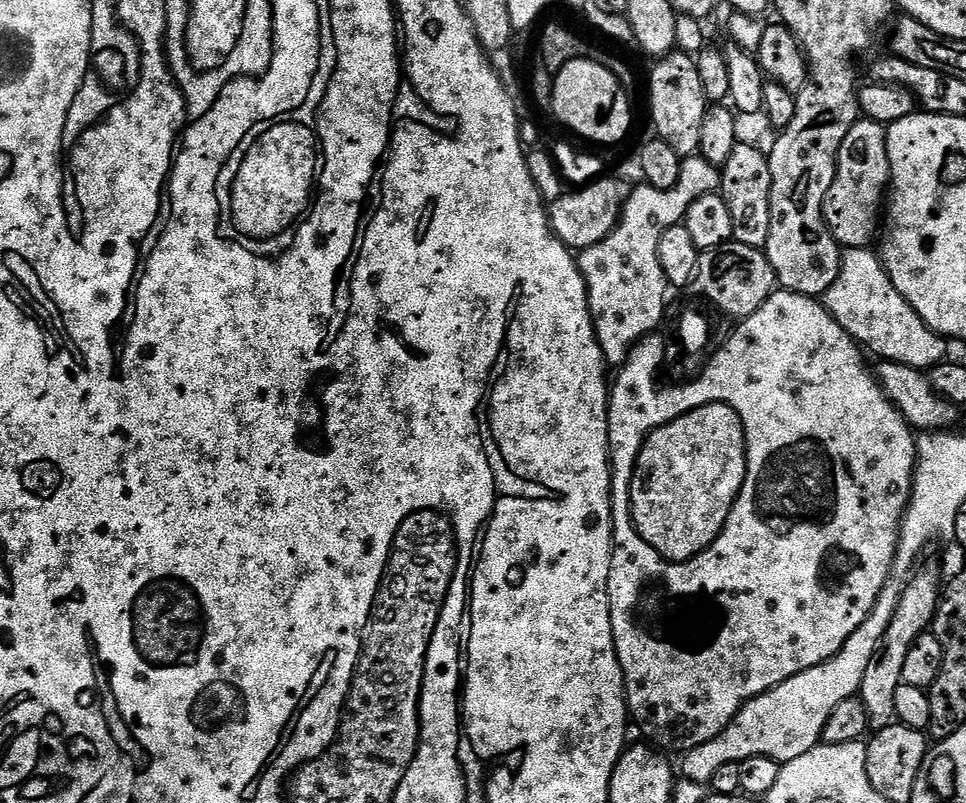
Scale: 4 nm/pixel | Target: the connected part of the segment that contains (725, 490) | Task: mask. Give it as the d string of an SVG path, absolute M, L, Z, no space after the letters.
M710 402L704 407L695 408L668 423L664 427L656 428L644 441L640 449L639 458L636 461L636 467L633 469L633 478L631 484L631 494L629 496L628 508L632 517L632 522L637 533L649 544L652 549L656 549L664 559L670 563L676 562L683 564L686 561L693 560L700 556L714 541L721 535L732 510L735 508L736 501L740 497L740 492L744 488L745 474L748 472L747 444L745 442L745 428L741 416L729 404Z

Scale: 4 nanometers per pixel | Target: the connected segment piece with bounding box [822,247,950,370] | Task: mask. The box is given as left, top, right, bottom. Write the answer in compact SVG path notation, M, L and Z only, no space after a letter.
M871 247L843 249L838 278L834 278L822 297L824 307L842 330L849 332L857 344L869 353L872 351L880 360L921 370L931 370L937 364L945 363L949 341L932 332L914 306L898 294L894 282L890 282L883 259L872 251Z

